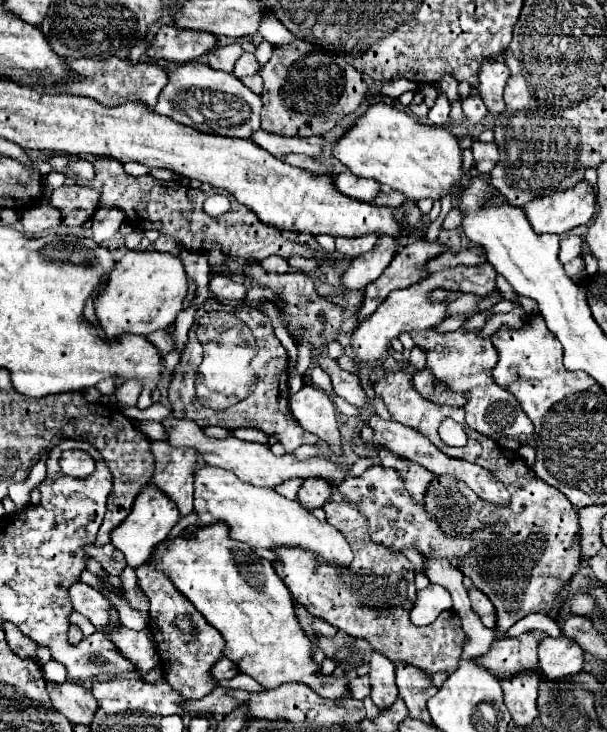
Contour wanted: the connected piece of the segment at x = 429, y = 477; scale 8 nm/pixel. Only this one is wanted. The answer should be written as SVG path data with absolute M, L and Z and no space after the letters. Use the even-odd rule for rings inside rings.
M379 456L379 464L393 466L395 470L399 468L401 476L405 478L405 488L417 502L423 502L425 488L429 488L429 484L435 480L433 472L421 468L419 464L409 464L409 460L401 460L401 456L397 460L393 460L393 456Z

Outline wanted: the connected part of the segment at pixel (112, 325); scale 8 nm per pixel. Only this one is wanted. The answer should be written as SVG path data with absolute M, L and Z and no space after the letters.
M129 250L109 276L107 286L95 302L95 314L109 338L115 338L123 332L133 332L147 336L155 330L167 328L175 322L177 314L183 310L187 298L189 282L183 262L177 254L169 252L143 252Z

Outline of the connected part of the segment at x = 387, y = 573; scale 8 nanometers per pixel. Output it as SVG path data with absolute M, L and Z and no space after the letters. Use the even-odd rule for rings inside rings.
M327 502L323 506L327 522L335 526L353 548L355 560L347 570L337 570L335 566L323 562L301 548L277 548L275 572L291 590L291 596L303 604L309 614L319 616L341 628L349 636L367 640L375 652L387 656L393 662L405 662L415 668L421 668L427 674L447 672L453 674L459 666L461 648L465 634L461 628L459 616L453 612L441 612L439 618L429 626L413 626L409 614L401 608L397 596L397 582L401 576L413 582L413 568L403 554L389 552L385 546L379 546L369 540L369 528L365 518L357 512L351 502Z

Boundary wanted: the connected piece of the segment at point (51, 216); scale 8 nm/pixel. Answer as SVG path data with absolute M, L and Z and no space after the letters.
M51 204L33 206L29 212L23 212L23 216L21 216L21 226L29 234L45 232L45 230L57 226L59 222L61 222L61 214Z

